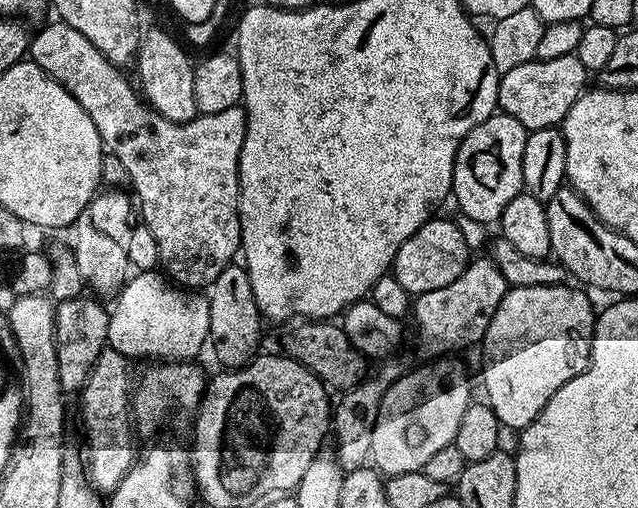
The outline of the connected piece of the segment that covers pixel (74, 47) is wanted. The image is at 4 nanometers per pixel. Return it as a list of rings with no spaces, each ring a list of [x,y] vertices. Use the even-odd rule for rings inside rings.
[[[59,21],[46,24],[37,35],[35,32],[31,36],[30,59],[31,62],[37,63],[50,78],[58,81],[58,85],[62,85],[62,89],[66,89],[66,93],[70,93],[70,97],[74,97],[74,101],[78,101],[78,105],[82,105],[82,109],[86,109],[86,117],[90,117],[90,121],[94,121],[94,129],[98,129],[98,137],[101,143],[104,144],[107,154],[118,157],[122,169],[126,169],[126,173],[128,174],[127,182],[129,184],[132,183],[133,189],[136,190],[134,199],[138,204],[139,218],[148,226],[150,233],[154,233],[154,241],[158,241],[158,253],[160,254],[159,266],[161,268],[165,267],[163,270],[166,272],[167,278],[175,281],[184,289],[204,289],[211,285],[224,272],[225,267],[229,266],[235,260],[232,259],[235,255],[237,258],[238,252],[241,250],[240,154],[242,153],[242,145],[244,144],[244,125],[246,122],[246,116],[243,110],[239,106],[234,106],[230,109],[222,109],[222,113],[210,113],[209,115],[197,114],[195,119],[191,119],[185,123],[170,121],[152,110],[142,98],[141,92],[134,86],[133,80],[131,83],[124,76],[125,72],[121,68],[114,66],[106,57],[102,57],[102,53],[98,53],[98,49],[94,49],[94,45],[90,45],[90,41],[86,41],[86,37],[82,37],[82,33],[78,33],[78,29],[70,29],[70,25]]]

